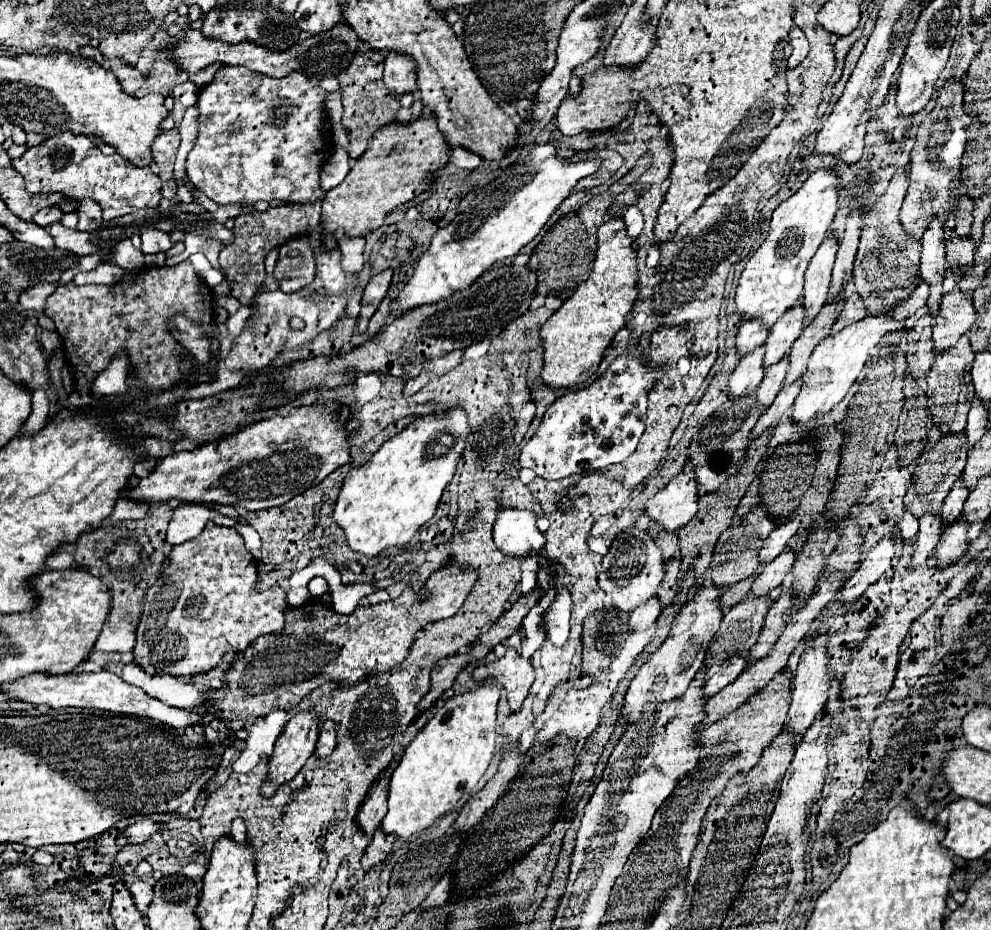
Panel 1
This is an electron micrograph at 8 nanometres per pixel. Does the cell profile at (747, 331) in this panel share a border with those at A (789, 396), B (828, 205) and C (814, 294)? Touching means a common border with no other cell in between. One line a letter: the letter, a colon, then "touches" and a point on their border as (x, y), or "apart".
A: apart
B: touches (757, 320)
C: apart

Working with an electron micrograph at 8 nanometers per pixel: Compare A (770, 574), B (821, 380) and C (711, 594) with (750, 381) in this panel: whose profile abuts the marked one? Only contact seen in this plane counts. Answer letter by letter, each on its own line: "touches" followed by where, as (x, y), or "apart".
A: apart
B: apart
C: apart

